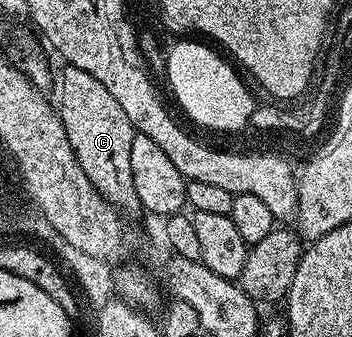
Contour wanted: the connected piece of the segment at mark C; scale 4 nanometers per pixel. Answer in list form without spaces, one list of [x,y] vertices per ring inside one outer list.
[[[71,66],[63,69],[56,111],[68,134],[68,142],[72,142],[80,170],[88,174],[88,182],[96,186],[98,193],[112,208],[137,209],[136,186],[132,186],[132,138],[136,134],[132,122],[128,122],[116,98],[112,98],[108,89],[101,82],[96,82],[92,74]]]

